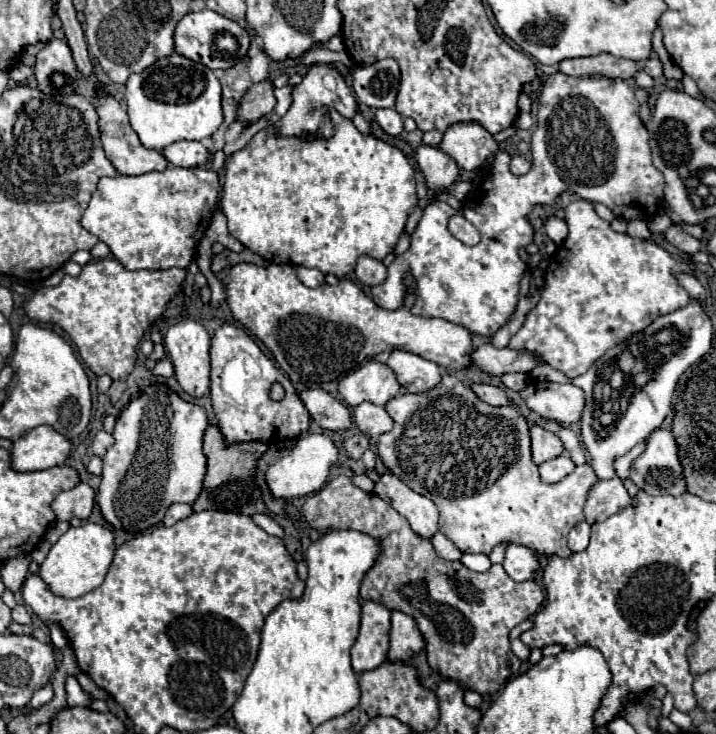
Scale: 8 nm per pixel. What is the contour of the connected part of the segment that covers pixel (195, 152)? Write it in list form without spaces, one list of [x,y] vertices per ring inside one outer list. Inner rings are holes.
[[[176,141],[162,155],[176,167],[202,167],[210,161],[210,151],[200,141]]]

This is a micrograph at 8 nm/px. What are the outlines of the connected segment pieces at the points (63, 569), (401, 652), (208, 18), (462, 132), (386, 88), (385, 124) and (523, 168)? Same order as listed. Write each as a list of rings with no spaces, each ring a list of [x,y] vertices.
[[[82,523],[80,527],[70,527],[58,541],[52,545],[46,561],[40,565],[38,575],[48,583],[48,587],[62,597],[82,597],[84,593],[102,585],[116,545],[114,545],[114,531],[100,525],[100,523]]]
[[[392,611],[392,631],[390,631],[390,661],[408,661],[424,649],[424,637],[416,621],[406,615]]]
[[[210,9],[190,11],[186,17],[182,17],[176,27],[174,41],[176,41],[176,51],[180,55],[196,63],[202,63],[210,69],[234,67],[248,53],[248,47],[250,47],[250,35],[244,27],[240,27],[236,21],[226,19],[224,15],[210,11]]]
[[[462,121],[462,125],[450,125],[450,129],[444,131],[440,149],[448,153],[460,169],[474,171],[500,149],[500,143],[476,121]]]
[[[382,59],[372,65],[354,67],[352,87],[358,103],[378,109],[394,107],[400,85],[400,69],[394,59]]]
[[[378,109],[376,111],[376,121],[388,135],[400,135],[402,129],[404,129],[402,127],[402,117],[396,109]]]
[[[514,155],[512,161],[510,161],[510,171],[514,175],[524,175],[524,173],[530,171],[530,163],[522,155]]]

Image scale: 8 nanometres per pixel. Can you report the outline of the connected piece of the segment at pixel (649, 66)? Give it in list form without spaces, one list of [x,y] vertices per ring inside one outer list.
[[[652,55],[650,59],[646,59],[646,63],[644,63],[644,71],[646,71],[648,75],[652,75],[654,79],[662,77],[662,63],[660,63],[660,59],[658,59],[656,55]]]

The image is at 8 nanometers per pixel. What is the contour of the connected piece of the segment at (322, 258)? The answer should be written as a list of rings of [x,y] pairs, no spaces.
[[[332,111],[332,125],[336,133],[330,139],[286,139],[274,135],[272,119],[264,131],[254,135],[250,145],[228,157],[220,203],[232,237],[266,261],[316,267],[322,273],[332,273],[342,279],[354,271],[360,255],[382,261],[396,247],[410,209],[418,205],[418,197],[414,167],[400,149],[362,135],[338,111]]]

